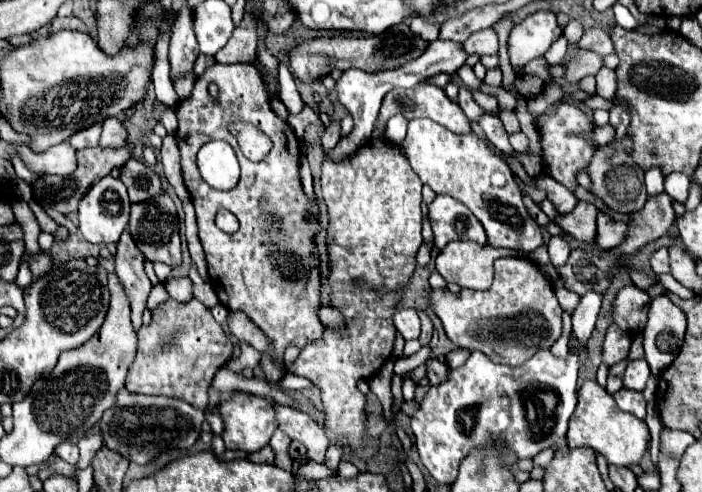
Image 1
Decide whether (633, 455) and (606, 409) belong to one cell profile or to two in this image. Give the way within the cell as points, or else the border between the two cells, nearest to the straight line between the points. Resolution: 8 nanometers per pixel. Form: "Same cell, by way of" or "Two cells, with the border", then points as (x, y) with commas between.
Same cell, by way of (631, 450), (622, 434)

